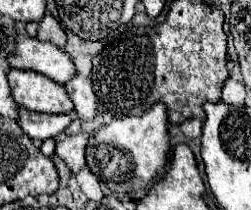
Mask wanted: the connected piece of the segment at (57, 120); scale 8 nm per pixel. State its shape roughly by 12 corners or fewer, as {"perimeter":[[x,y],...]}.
{"perimeter":[[18,106],[18,124],[38,140],[64,134],[70,114],[28,112]]}

